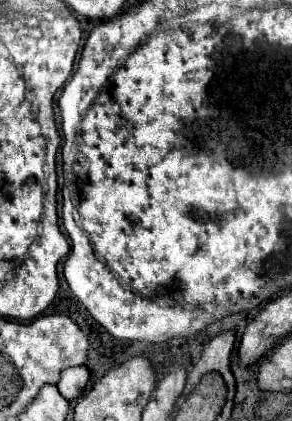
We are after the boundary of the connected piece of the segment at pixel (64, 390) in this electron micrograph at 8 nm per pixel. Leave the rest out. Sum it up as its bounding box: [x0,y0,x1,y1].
[58,366,90,400]

